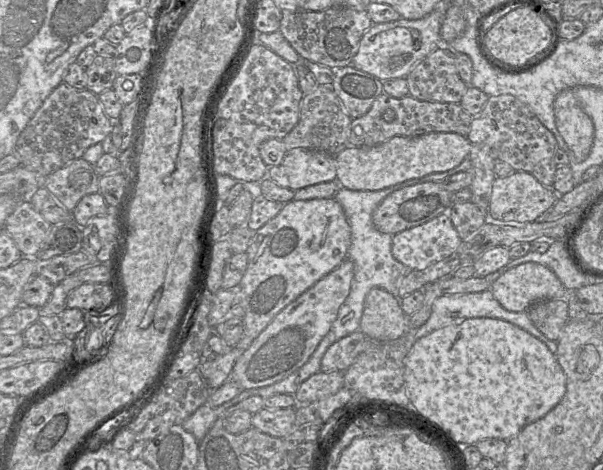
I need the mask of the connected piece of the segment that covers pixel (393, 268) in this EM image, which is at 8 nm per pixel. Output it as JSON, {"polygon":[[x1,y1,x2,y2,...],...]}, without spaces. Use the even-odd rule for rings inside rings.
{"polygon":[[467,157,457,167,451,170,432,173,422,178,407,180,382,190,359,191,341,187,333,198,335,198,342,205,350,225,351,245,348,250,347,259,350,259,354,263,354,278,351,284,350,293,344,303,341,305,338,311,337,318,332,324,330,331,321,340,310,359,295,372,270,386,243,390,239,395,218,407,211,407,209,406,209,404,205,403,204,405,200,406,194,414,183,421,183,423,181,424,182,427,186,431,190,432,200,442,206,436,215,421,224,413,224,411,251,396,259,396,263,399,278,394,288,394,294,396,300,385,305,380,321,370,321,360,326,350,343,337,359,330,360,321,364,310,365,298,369,291,372,288,378,287,397,296,397,289,402,279,407,273,409,273,409,271,413,270,397,261,393,257,391,250,392,235,379,231,373,224,373,212,381,203,381,201,396,190,420,183,443,180,456,173,468,171,471,168,472,164]]}

